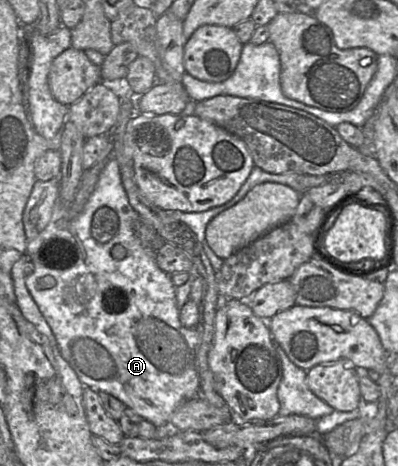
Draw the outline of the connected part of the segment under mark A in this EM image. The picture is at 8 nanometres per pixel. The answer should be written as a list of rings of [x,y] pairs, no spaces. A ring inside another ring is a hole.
[[[122,88],[120,112],[109,134],[113,142],[113,154],[107,160],[80,214],[71,215],[70,203],[59,199],[60,175],[48,181],[35,181],[22,217],[27,240],[26,253],[34,264],[33,272],[25,277],[25,284],[49,325],[61,356],[83,386],[116,397],[159,428],[169,427],[172,413],[182,402],[201,397],[199,375],[195,367],[199,332],[196,327],[187,328],[181,324],[176,287],[171,276],[158,267],[155,252],[143,247],[134,232],[134,223],[139,215],[129,203],[117,156],[122,154],[127,124],[136,113],[137,97]],[[33,208],[39,213],[36,225],[29,221],[29,212]],[[115,245],[126,249],[124,259],[116,260],[112,257],[111,251]]]

